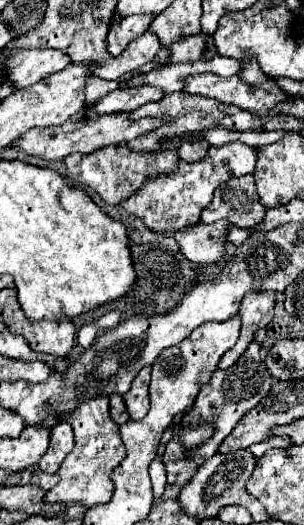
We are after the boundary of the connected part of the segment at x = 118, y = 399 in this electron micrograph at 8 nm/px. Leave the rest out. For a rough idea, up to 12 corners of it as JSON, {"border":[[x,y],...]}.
{"border":[[111,395],[109,411],[117,425],[129,421],[121,395]]}

